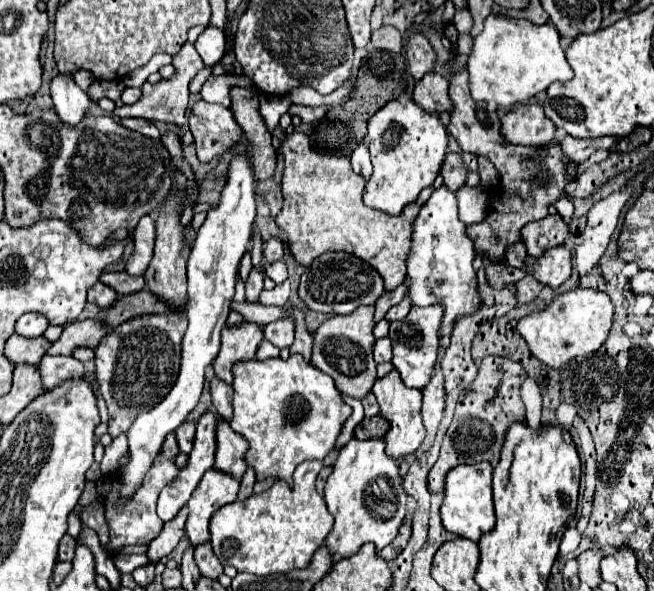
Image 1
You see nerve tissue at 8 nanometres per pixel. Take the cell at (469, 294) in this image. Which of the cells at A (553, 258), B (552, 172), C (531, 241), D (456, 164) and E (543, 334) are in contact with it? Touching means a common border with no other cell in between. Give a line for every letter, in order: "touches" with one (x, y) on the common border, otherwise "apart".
A: apart
B: touches (471, 239)
C: apart
D: touches (449, 188)
E: apart

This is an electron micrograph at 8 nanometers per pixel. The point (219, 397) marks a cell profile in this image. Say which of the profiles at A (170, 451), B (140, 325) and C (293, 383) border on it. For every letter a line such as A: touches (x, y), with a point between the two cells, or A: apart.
A: apart
B: apart
C: touches (231, 402)

